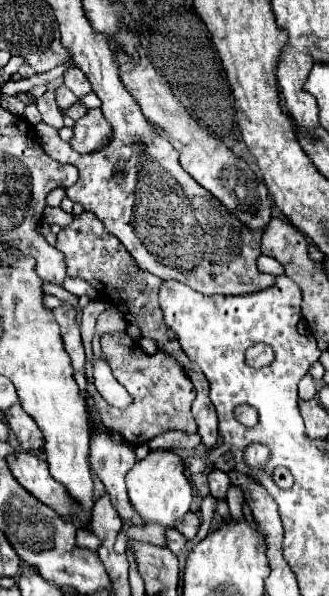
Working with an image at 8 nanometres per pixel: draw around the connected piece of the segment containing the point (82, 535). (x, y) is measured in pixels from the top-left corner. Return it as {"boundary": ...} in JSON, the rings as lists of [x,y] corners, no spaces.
{"boundary":[[[78,528],[76,532],[76,544],[81,548],[87,548],[97,551],[101,546],[101,542],[92,531]]]}

